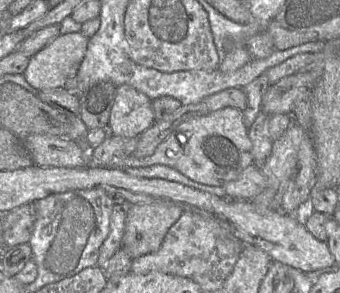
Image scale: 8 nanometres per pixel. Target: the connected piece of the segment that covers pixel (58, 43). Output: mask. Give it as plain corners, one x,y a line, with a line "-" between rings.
81,32
60,34
48,45
30,57
23,76
33,88
48,90
64,87
68,80
75,78
85,56
89,38

